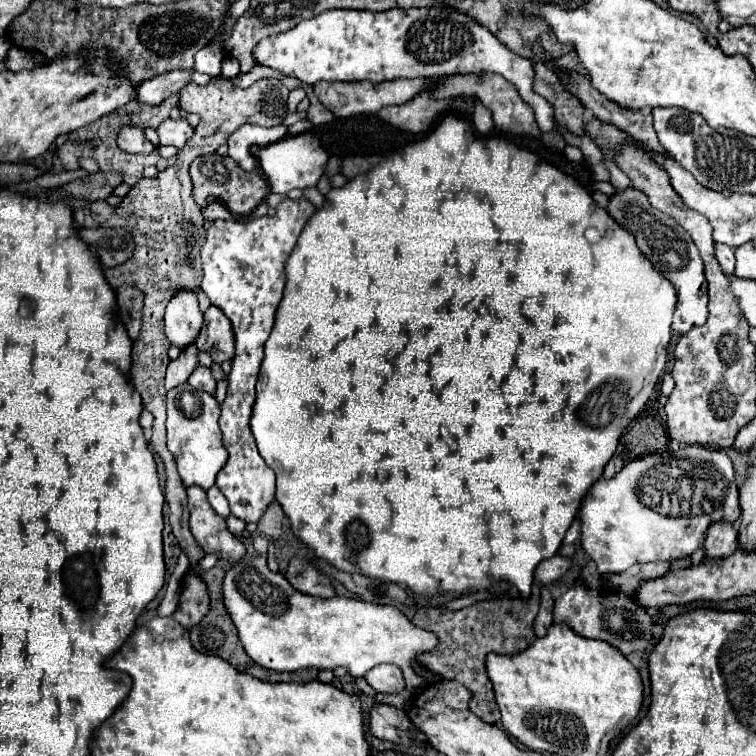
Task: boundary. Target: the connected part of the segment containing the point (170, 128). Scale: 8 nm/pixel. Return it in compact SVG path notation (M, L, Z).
M167 118L159 124L157 134L161 138L161 146L175 146L177 150L181 150L189 136L193 136L193 126L185 118Z

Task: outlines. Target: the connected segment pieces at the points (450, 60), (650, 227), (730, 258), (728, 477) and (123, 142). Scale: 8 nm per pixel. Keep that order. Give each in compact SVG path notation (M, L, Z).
M393 8L385 12L367 12L367 10L325 10L311 20L299 22L295 28L281 32L277 36L263 38L255 52L253 52L257 66L269 66L283 76L299 78L301 82L313 86L321 80L335 80L335 82L357 82L369 80L373 84L395 80L395 78L413 78L413 76L449 76L449 74L467 74L467 72L493 72L509 80L519 96L531 104L535 112L535 120L543 132L555 130L553 106L545 98L533 92L533 62L521 58L519 54L511 52L505 44L501 44L495 34L491 34L485 26L477 24L471 16L461 12L441 12L439 8Z
M627 188L625 192L617 192L615 196L611 196L607 212L627 232L635 236L641 252L675 286L679 302L677 302L677 310L673 316L673 330L679 334L685 334L693 326L705 324L707 320L707 282L705 282L705 272L703 272L703 260L691 236L679 224L673 224L671 216L653 208L649 200L643 194L639 194L635 188Z
M715 244L715 256L717 256L723 272L727 276L731 276L733 270L735 270L735 254L733 254L733 248L729 248L725 244Z
M707 450L705 464L709 468L717 468L721 472L721 480L725 480L725 496L721 496L721 504L713 508L713 512L705 512L705 516L693 516L693 520L673 520L673 516L657 516L657 512L649 512L649 508L641 508L637 504L637 496L633 496L633 480L645 472L645 468L653 468L657 464L659 454L647 454L635 460L629 460L619 474L611 480L597 480L587 496L581 502L581 548L583 552L597 564L601 574L619 574L631 568L637 562L651 560L675 560L693 554L699 546L703 546L705 532L713 522L735 522L739 518L739 500L737 500L737 484L735 472L729 456L723 450Z
M123 126L117 134L117 144L123 152L129 152L129 154L153 152L153 144L145 138L145 130L141 126Z

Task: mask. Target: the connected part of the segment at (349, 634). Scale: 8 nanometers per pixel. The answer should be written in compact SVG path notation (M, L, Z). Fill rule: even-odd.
M259 556L253 560L239 560L229 564L219 560L221 568L225 568L223 578L223 606L231 616L239 642L243 644L247 656L263 668L277 670L277 672L293 672L301 668L319 668L319 670L333 670L337 666L345 666L351 676L365 676L377 664L395 664L401 670L411 670L417 654L431 650L437 646L437 638L431 632L413 626L395 606L379 606L369 604L353 598L315 598L297 592L283 574L271 572L267 566L267 558Z

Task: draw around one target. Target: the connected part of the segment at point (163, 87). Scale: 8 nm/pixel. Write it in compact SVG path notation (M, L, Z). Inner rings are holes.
M169 70L153 80L145 80L137 90L137 102L157 106L171 94L179 92L185 84L191 82L193 70Z

